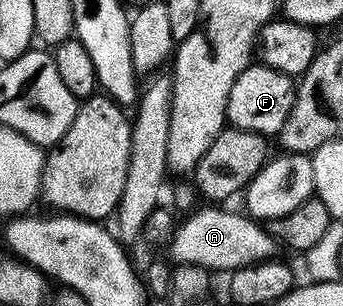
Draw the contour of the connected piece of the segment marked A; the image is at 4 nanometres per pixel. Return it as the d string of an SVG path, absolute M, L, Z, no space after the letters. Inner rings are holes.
M207 204L204 207L204 210L196 209L188 213L184 217L188 218L184 220L183 227L181 222L174 231L175 242L183 249L184 263L198 266L208 272L230 272L254 262L266 262L278 255L275 253L281 250L281 246L276 235L270 229L262 230L259 227L262 225L256 219L243 212L234 214L231 210L223 210L227 208L220 208L215 204Z

